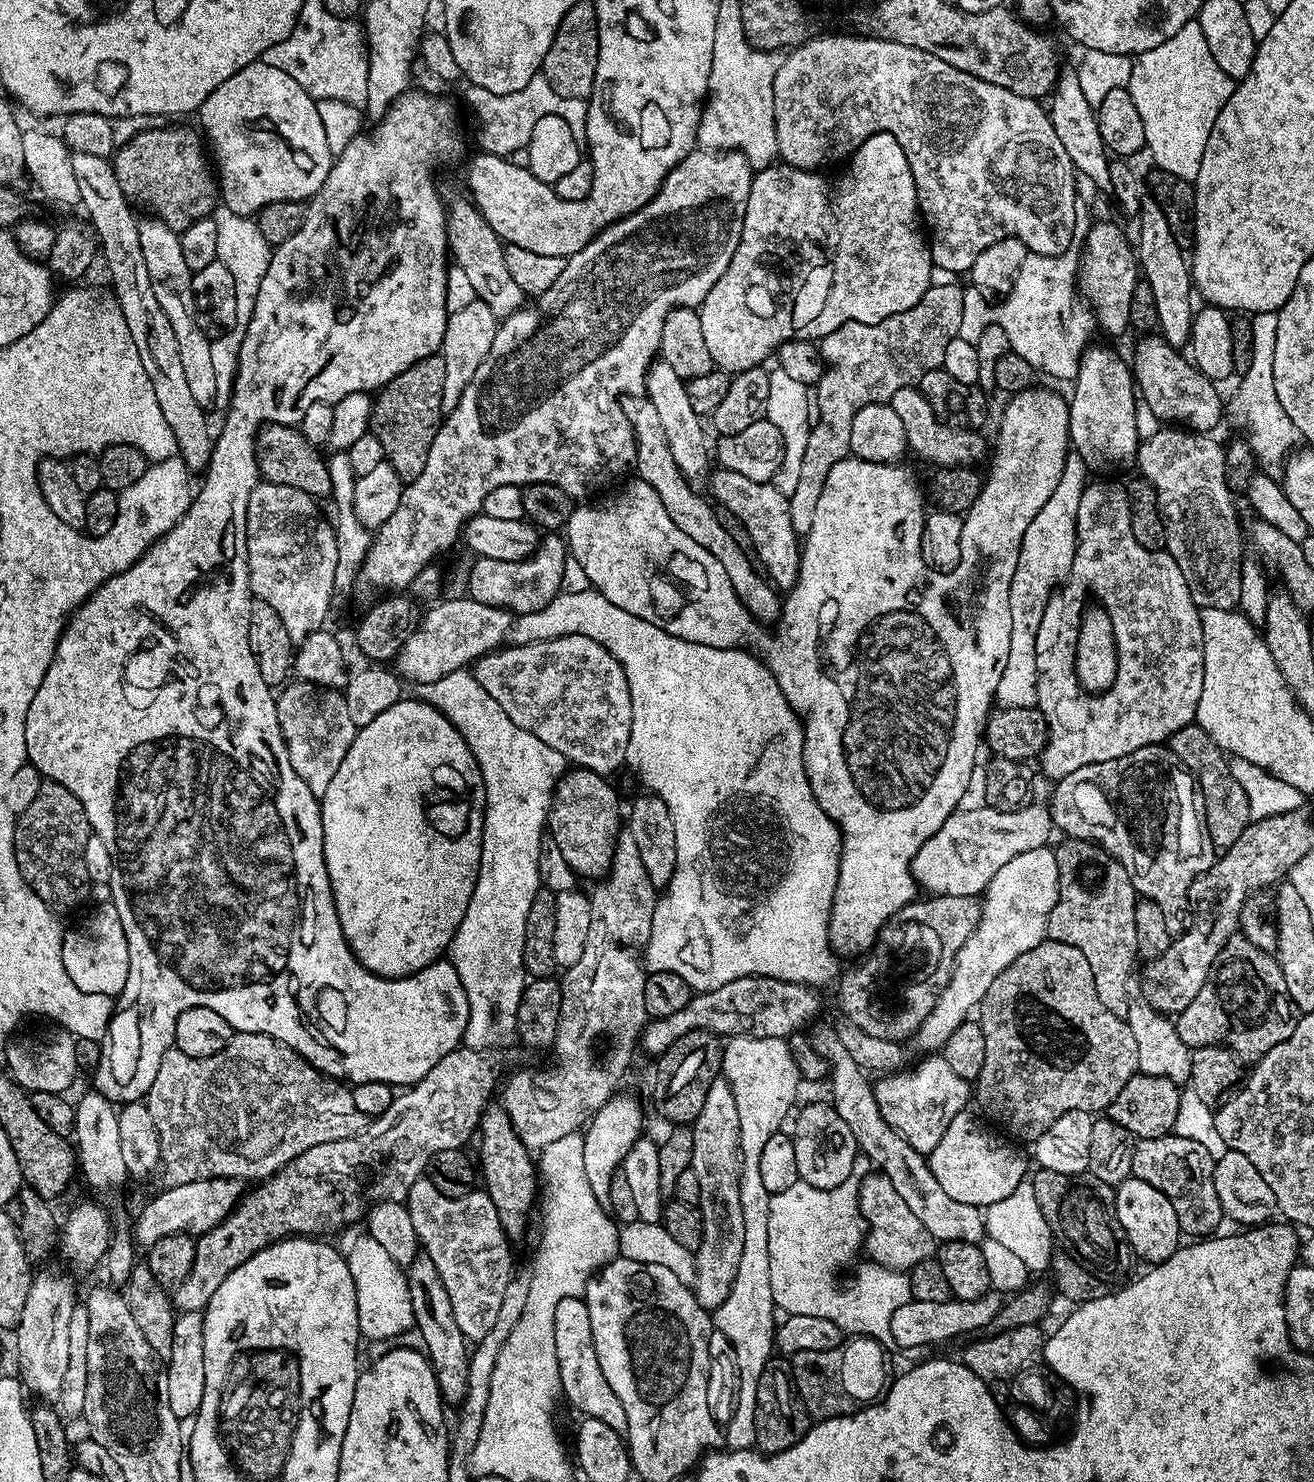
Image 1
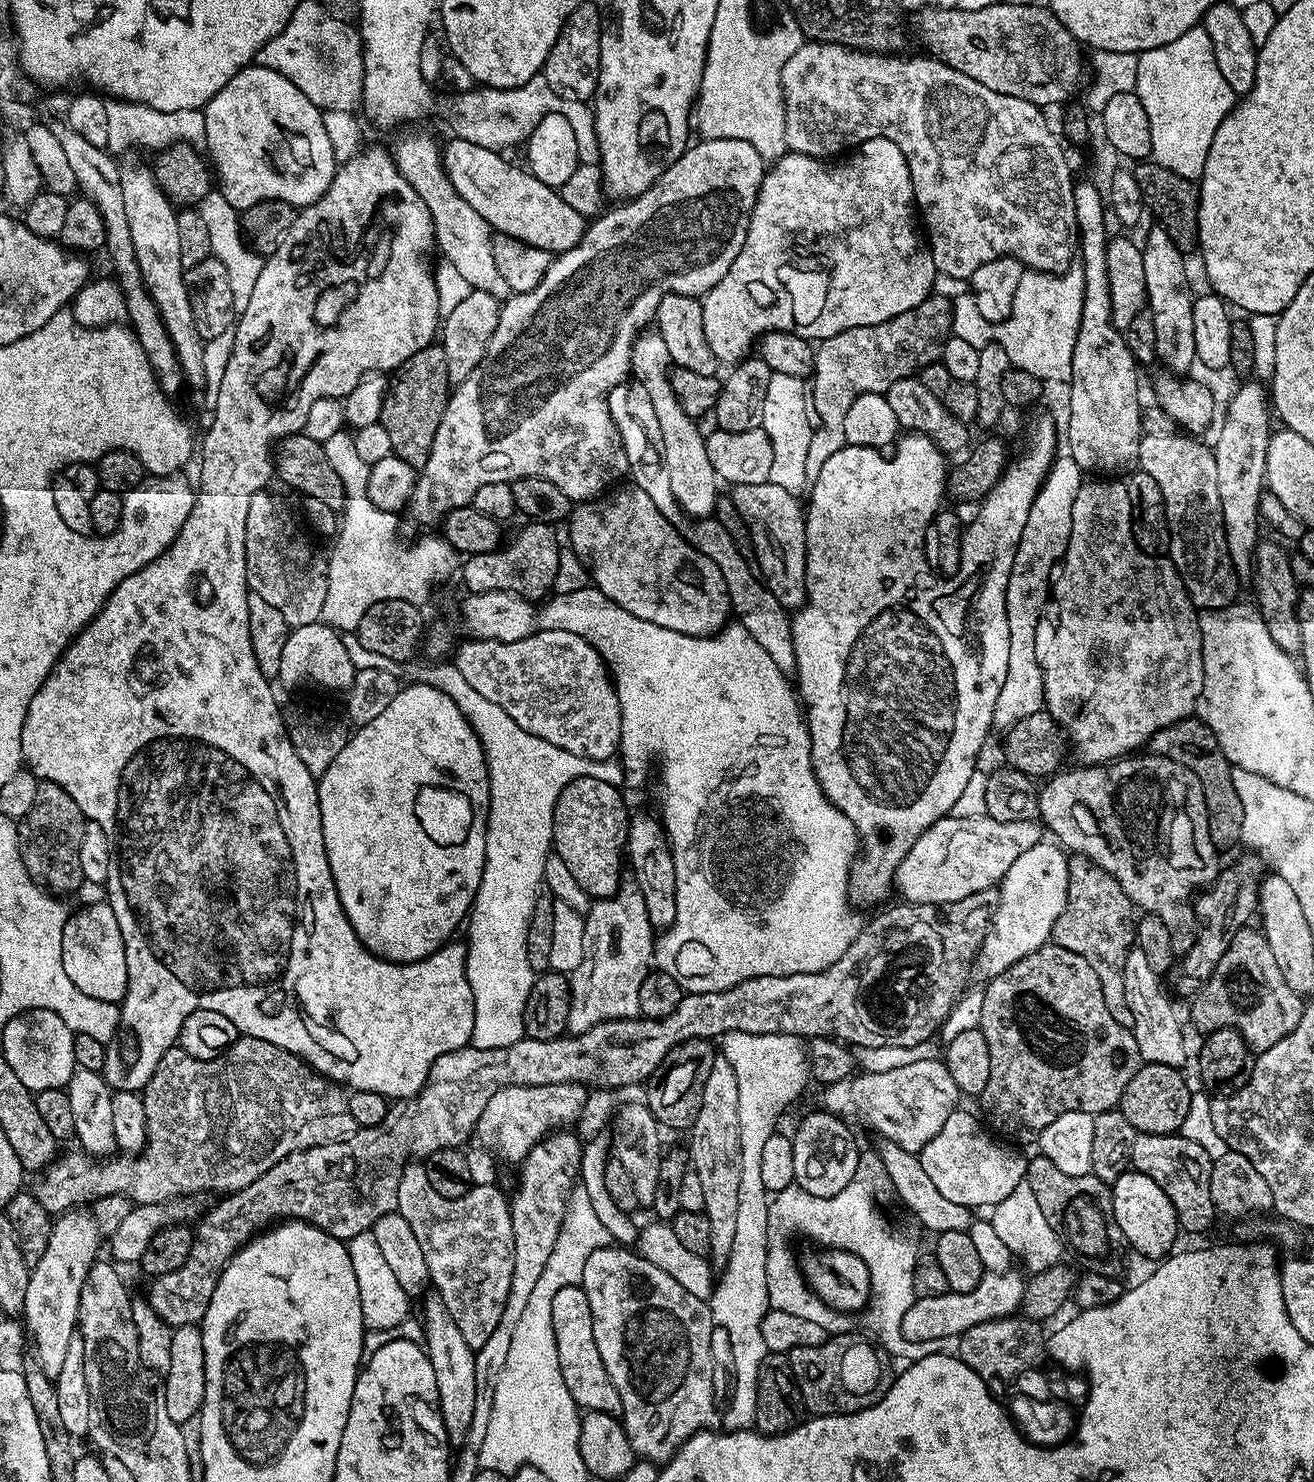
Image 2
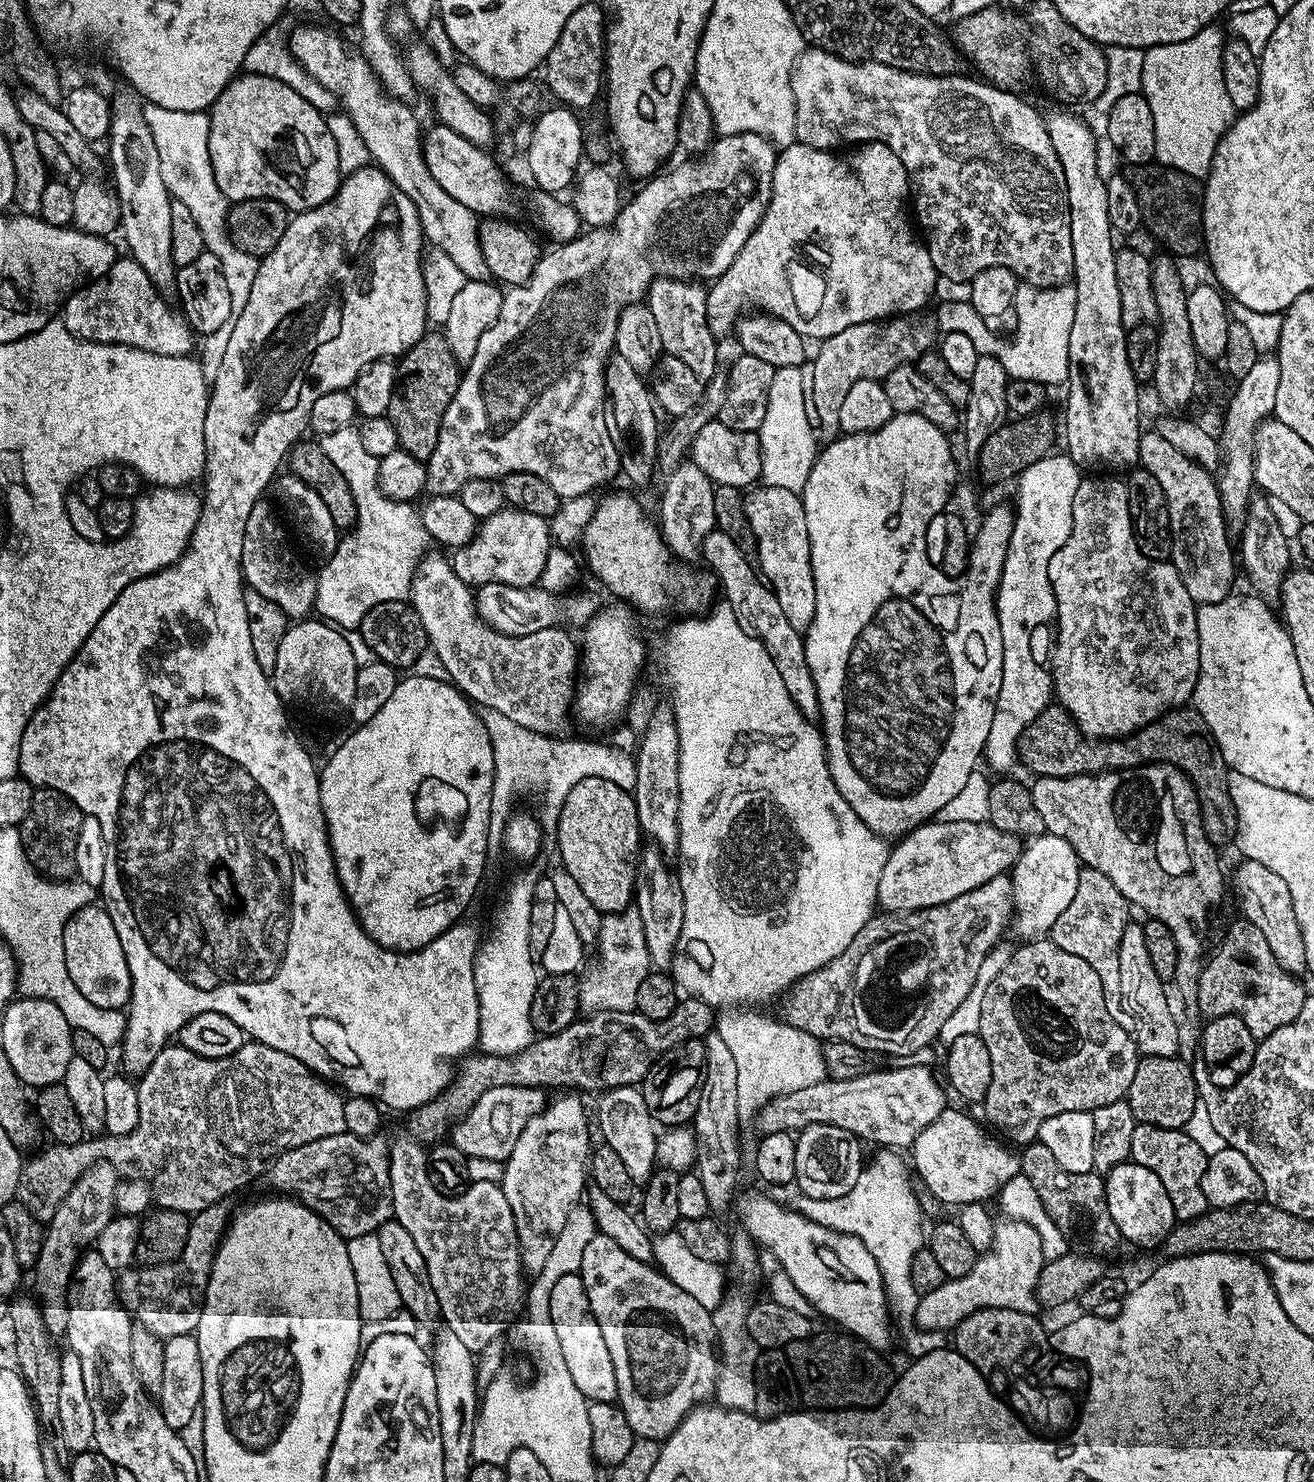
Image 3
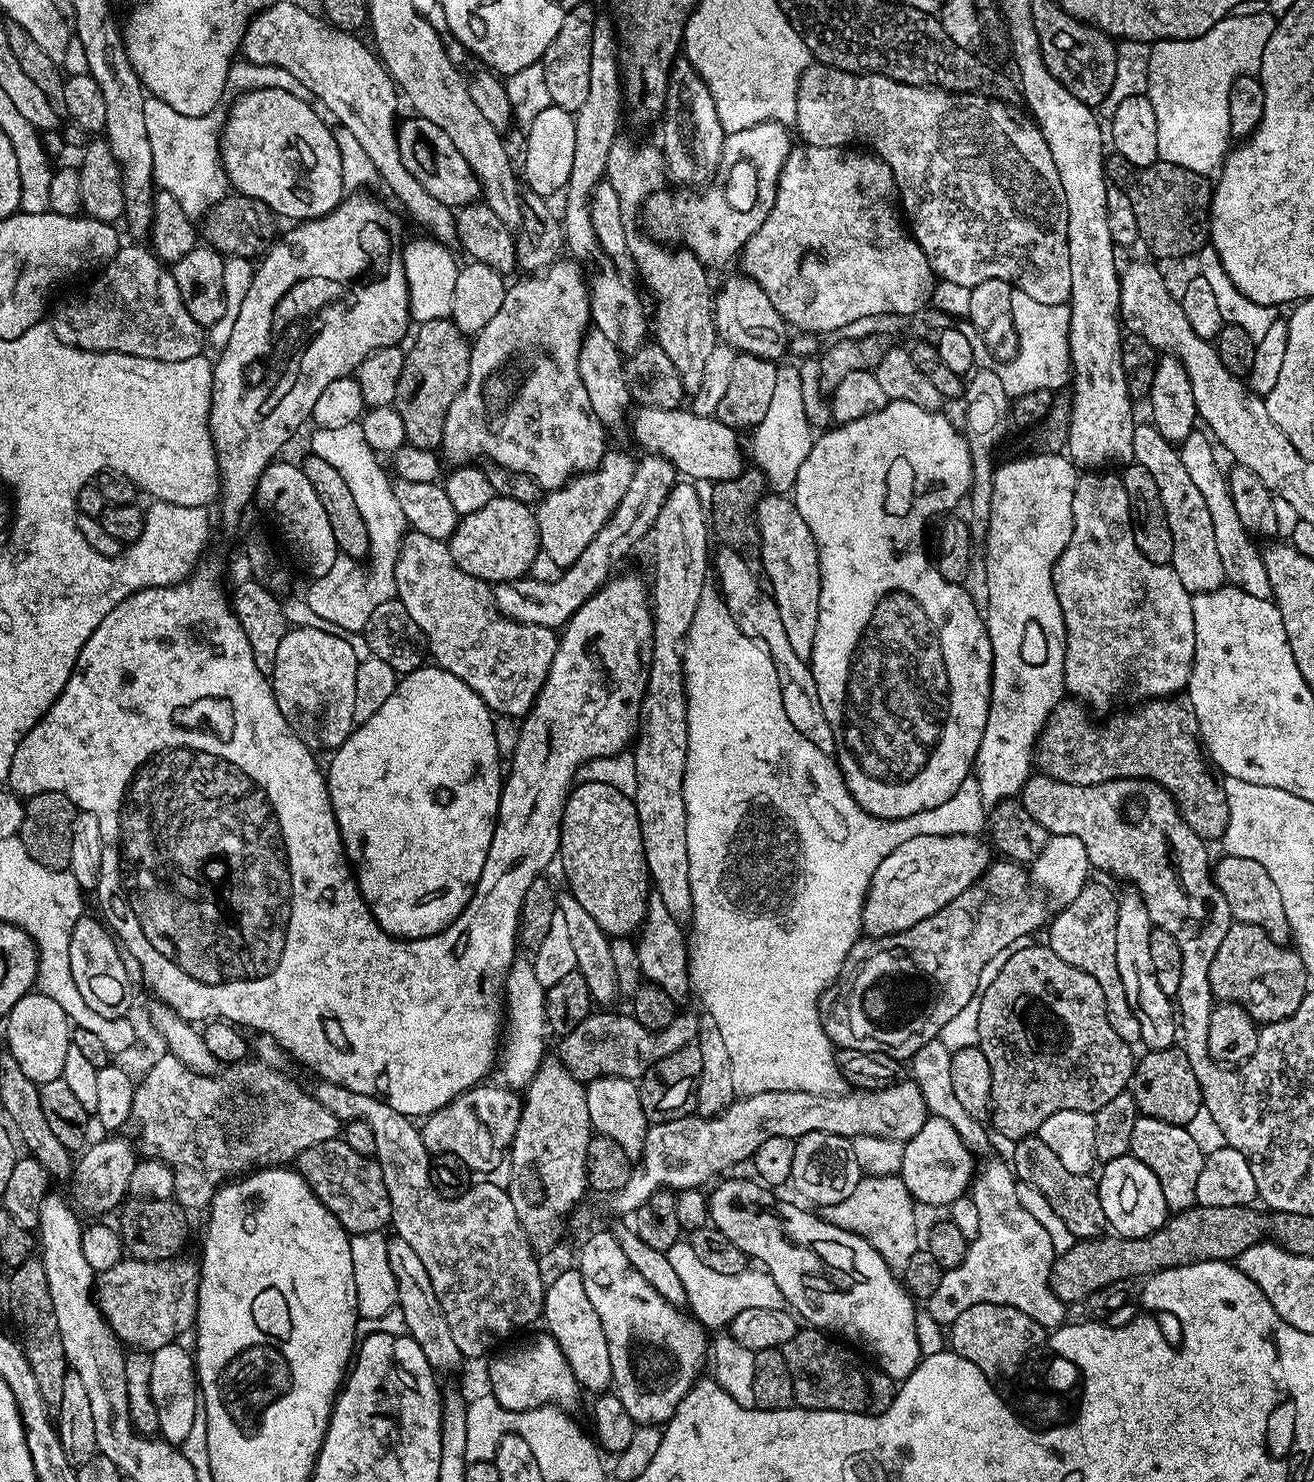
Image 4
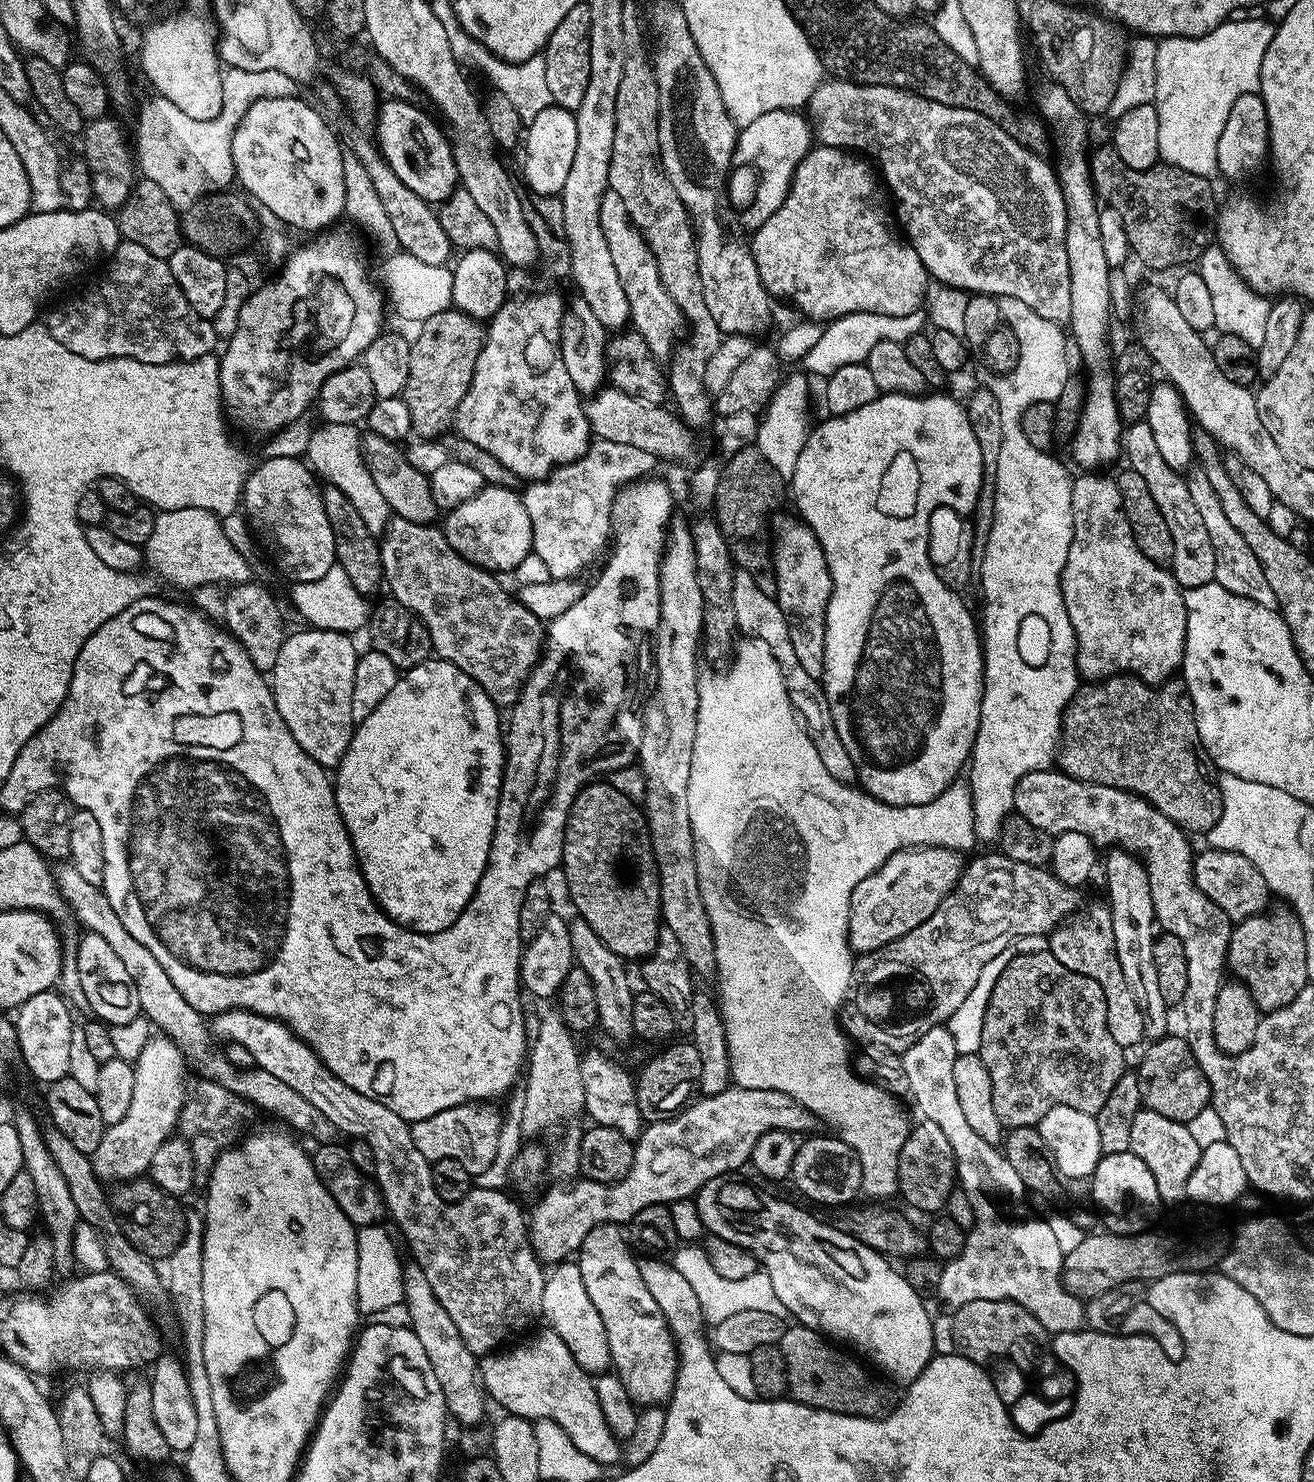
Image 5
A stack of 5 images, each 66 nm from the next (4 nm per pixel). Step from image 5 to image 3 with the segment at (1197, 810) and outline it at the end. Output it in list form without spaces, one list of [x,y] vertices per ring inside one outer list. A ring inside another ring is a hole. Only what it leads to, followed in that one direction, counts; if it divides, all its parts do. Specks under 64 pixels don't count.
[[[1053,702],[1049,704],[1030,726],[1020,736],[1020,740],[1014,746],[1018,753],[1018,760],[1021,765],[1032,771],[1033,777],[1049,776],[1050,778],[1066,778],[1067,776],[1087,776],[1089,774],[1099,774],[1101,772],[1117,772],[1123,768],[1136,768],[1145,762],[1167,762],[1175,765],[1192,781],[1196,791],[1196,801],[1200,807],[1200,817],[1206,830],[1206,838],[1217,846],[1231,841],[1236,834],[1236,807],[1232,804],[1232,799],[1228,793],[1228,773],[1230,771],[1227,764],[1220,757],[1215,744],[1212,743],[1212,735],[1202,718],[1198,714],[1195,706],[1185,706],[1175,708],[1173,712],[1168,712],[1164,716],[1159,716],[1154,722],[1150,722],[1145,728],[1140,728],[1137,732],[1131,732],[1129,736],[1121,736],[1119,740],[1093,740],[1080,731],[1080,727],[1074,722],[1074,718],[1065,708]]]

